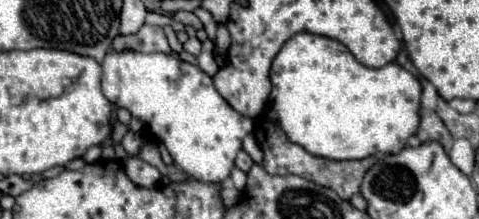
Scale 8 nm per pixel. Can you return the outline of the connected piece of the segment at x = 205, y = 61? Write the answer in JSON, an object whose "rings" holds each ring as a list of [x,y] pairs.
{"rings":[[[205,41],[205,43],[203,43],[203,51],[201,51],[201,55],[197,57],[197,65],[199,65],[199,69],[203,69],[209,77],[213,77],[213,75],[219,71],[219,67],[217,67],[217,63],[215,63],[215,59],[213,59],[213,43],[211,43],[211,41]]]}

